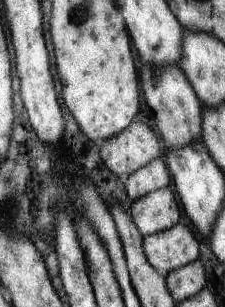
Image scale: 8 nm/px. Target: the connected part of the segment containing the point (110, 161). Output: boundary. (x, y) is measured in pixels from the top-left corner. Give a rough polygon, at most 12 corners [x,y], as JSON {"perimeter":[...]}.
{"perimeter":[[137,121],[99,143],[105,165],[126,178],[160,156]]}

